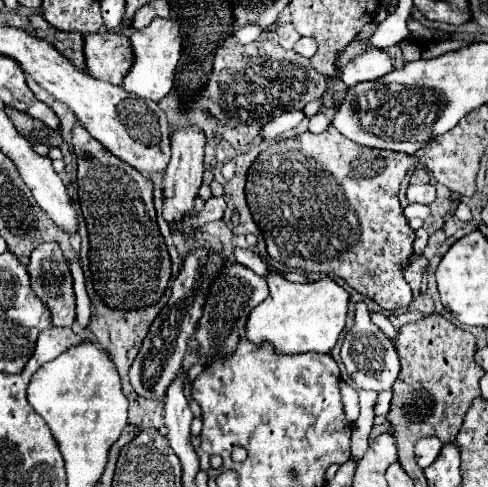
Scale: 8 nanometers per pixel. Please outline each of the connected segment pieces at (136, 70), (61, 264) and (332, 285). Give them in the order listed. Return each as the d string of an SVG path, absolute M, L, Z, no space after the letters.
M154 19L148 27L134 31L130 35L134 61L122 81L122 87L142 99L162 101L174 87L174 71L180 59L180 43L182 43L182 37L180 37L180 27L176 19Z
M56 241L42 243L34 249L30 263L28 263L28 273L32 279L32 289L34 293L48 303L48 309L52 311L52 319L56 327L72 327L74 323L74 291L72 291L72 275L68 269L68 261L62 255L62 249Z
M268 269L270 295L252 309L246 323L246 337L262 347L270 345L280 355L300 355L308 351L330 353L336 345L340 331L346 325L348 293L332 279L320 279L314 283L292 283L284 279L278 269Z

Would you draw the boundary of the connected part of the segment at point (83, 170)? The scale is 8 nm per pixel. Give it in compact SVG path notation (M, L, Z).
M74 125L72 129L72 145L74 153L78 155L78 199L90 237L88 259L94 291L102 297L106 307L128 307L128 311L148 307L164 295L172 271L170 255L156 223L156 209L152 201L154 185L136 169L116 159L110 151L104 151L104 147L80 125Z

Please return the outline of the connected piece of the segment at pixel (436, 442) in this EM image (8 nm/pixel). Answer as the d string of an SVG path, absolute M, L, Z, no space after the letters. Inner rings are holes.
M428 437L428 439L420 439L416 443L416 461L422 469L426 469L440 453L442 449L442 441L436 437Z

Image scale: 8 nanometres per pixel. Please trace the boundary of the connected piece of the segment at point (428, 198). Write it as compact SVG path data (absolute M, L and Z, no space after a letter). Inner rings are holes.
M410 185L406 191L406 197L410 203L420 203L420 205L430 205L436 199L436 189L434 185Z

